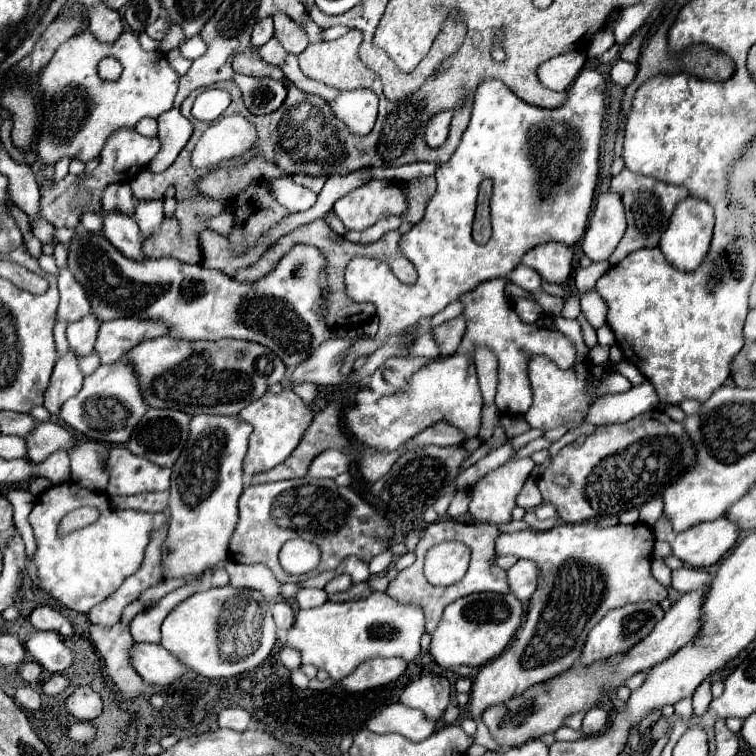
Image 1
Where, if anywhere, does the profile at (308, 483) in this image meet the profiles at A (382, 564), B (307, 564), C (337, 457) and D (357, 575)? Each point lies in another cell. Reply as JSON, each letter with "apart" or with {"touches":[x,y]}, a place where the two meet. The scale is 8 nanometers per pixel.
{"A":{"touches":[378,554]},"B":{"touches":[303,540]},"C":{"touches":[320,477]},"D":{"touches":[353,556]}}

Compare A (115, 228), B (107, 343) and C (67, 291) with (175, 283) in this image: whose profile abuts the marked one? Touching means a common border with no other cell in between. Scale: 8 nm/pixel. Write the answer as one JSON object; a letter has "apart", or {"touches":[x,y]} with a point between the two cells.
{"A":{"touches":[120,250]},"B":{"touches":[140,319]},"C":{"touches":[82,287]}}

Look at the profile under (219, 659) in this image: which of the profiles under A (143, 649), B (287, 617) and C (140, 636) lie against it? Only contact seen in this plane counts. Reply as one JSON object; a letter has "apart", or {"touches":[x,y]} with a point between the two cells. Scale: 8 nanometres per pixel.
{"A":{"touches":[169,652]},"B":{"touches":[273,618]},"C":{"touches":[178,604]}}

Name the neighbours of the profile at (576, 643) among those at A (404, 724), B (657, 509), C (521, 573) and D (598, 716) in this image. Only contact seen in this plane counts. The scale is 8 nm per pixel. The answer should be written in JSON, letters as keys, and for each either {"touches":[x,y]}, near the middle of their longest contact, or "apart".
{"A":"apart","B":{"touches":[644,524]},"C":{"touches":[537,573]},"D":"apart"}

